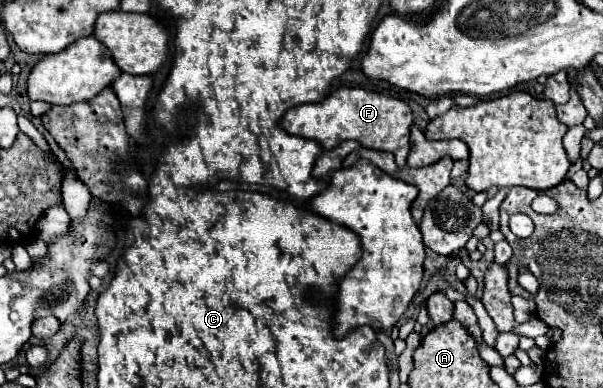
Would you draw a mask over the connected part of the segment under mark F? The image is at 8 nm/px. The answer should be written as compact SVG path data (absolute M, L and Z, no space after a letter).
M348 87L330 93L320 103L306 103L292 107L280 119L280 127L286 129L290 135L314 139L324 149L332 149L332 145L338 145L338 141L354 139L362 147L390 151L394 153L398 169L406 167L406 157L410 151L410 125L412 125L412 111L404 101L374 91L348 89Z

